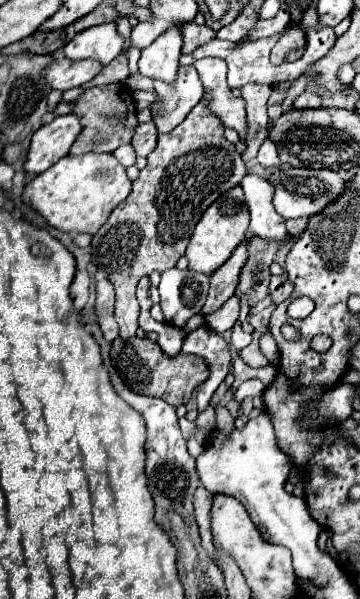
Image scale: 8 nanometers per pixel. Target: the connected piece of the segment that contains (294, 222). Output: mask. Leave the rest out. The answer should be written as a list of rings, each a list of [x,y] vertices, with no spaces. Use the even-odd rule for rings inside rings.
[[[301,217],[298,219],[289,219],[286,221],[287,233],[291,235],[294,239],[297,239],[305,230],[308,224],[308,218]]]

